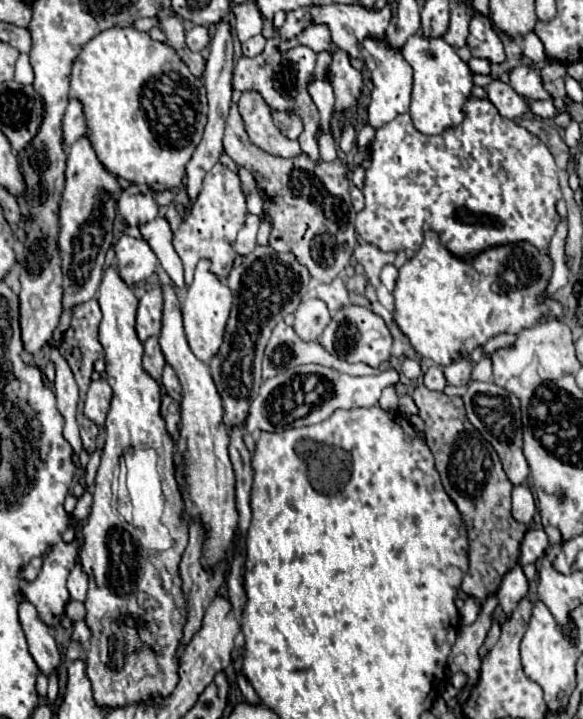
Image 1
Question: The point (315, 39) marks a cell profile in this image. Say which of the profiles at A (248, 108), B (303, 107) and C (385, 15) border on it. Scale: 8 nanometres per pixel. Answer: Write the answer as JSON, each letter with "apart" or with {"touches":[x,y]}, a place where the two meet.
{"A":"apart","B":{"touches":[303,45]},"C":{"touches":[312,23]}}

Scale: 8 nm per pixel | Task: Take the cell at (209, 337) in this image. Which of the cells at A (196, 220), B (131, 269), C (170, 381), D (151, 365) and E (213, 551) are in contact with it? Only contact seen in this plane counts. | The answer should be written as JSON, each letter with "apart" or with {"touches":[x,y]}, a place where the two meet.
{"A":{"touches":[209,271]},"B":"apart","C":"apart","D":"apart","E":{"touches":[187,338]}}

